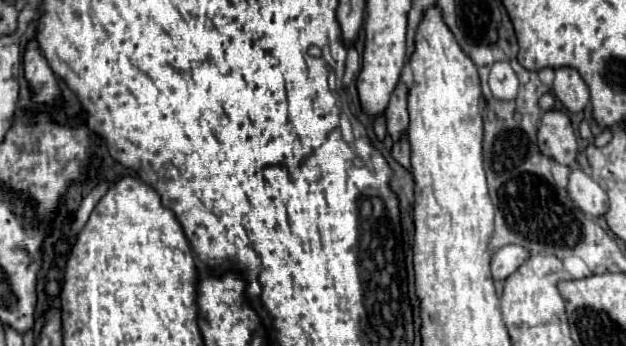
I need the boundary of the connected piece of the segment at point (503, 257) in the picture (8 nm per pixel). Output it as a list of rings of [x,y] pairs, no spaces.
[[[509,244],[501,250],[497,250],[491,258],[491,272],[495,280],[505,280],[509,274],[513,274],[527,258],[529,258],[529,250],[519,246],[519,244]]]

